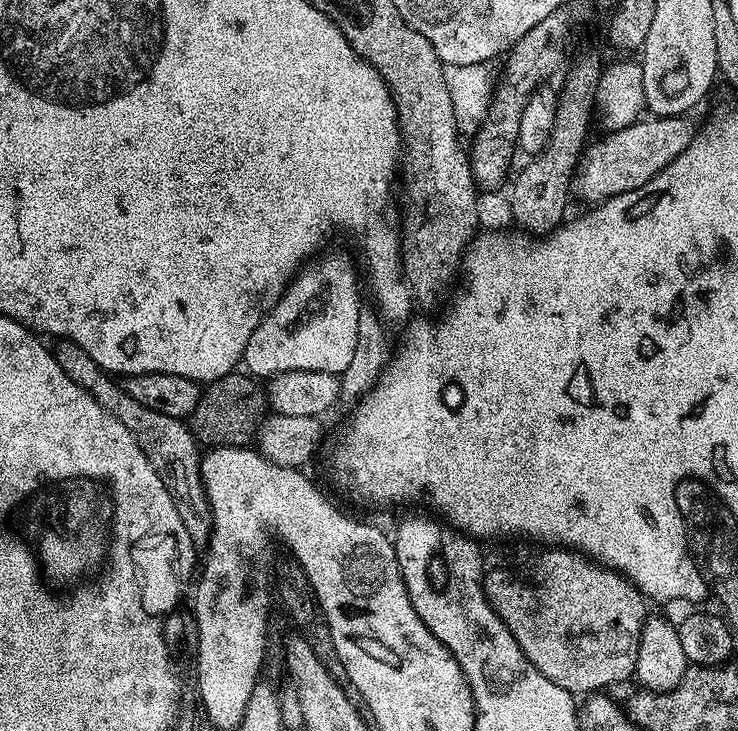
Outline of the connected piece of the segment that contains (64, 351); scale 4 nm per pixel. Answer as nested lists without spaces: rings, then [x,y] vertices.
[[[60,340],[57,345],[54,348],[56,361],[70,377],[70,382],[78,382],[78,386],[82,386],[82,390],[86,390],[94,402],[102,405],[111,416],[118,418],[118,422],[122,422],[122,426],[126,426],[126,430],[130,430],[130,434],[134,434],[138,446],[142,446],[142,454],[150,458],[150,466],[158,470],[166,490],[170,490],[170,498],[174,498],[174,506],[178,506],[178,515],[182,517],[182,526],[186,526],[186,534],[190,534],[193,544],[207,545],[210,513],[200,473],[202,448],[193,436],[191,427],[185,421],[166,418],[166,414],[158,414],[158,410],[150,410],[134,402],[134,398],[130,398],[123,387],[100,368],[98,362],[86,354],[86,350],[82,350],[82,346],[69,340]]]

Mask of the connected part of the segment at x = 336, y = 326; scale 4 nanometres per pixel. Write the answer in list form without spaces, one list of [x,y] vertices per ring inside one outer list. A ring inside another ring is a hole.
[[[323,256],[300,269],[275,306],[264,314],[254,334],[250,334],[242,364],[253,377],[271,378],[294,370],[322,370],[339,374],[350,366],[354,346],[358,346],[358,322],[362,315],[356,268],[344,256]]]

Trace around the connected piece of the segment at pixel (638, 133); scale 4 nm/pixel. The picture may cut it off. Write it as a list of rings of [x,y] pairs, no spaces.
[[[652,116],[641,118],[636,123],[609,131],[602,140],[593,139],[585,147],[580,162],[574,173],[574,192],[582,199],[589,200],[589,205],[595,206],[601,200],[609,200],[612,196],[626,194],[630,190],[638,190],[650,182],[682,150],[686,150],[696,137],[698,124],[682,116]]]

